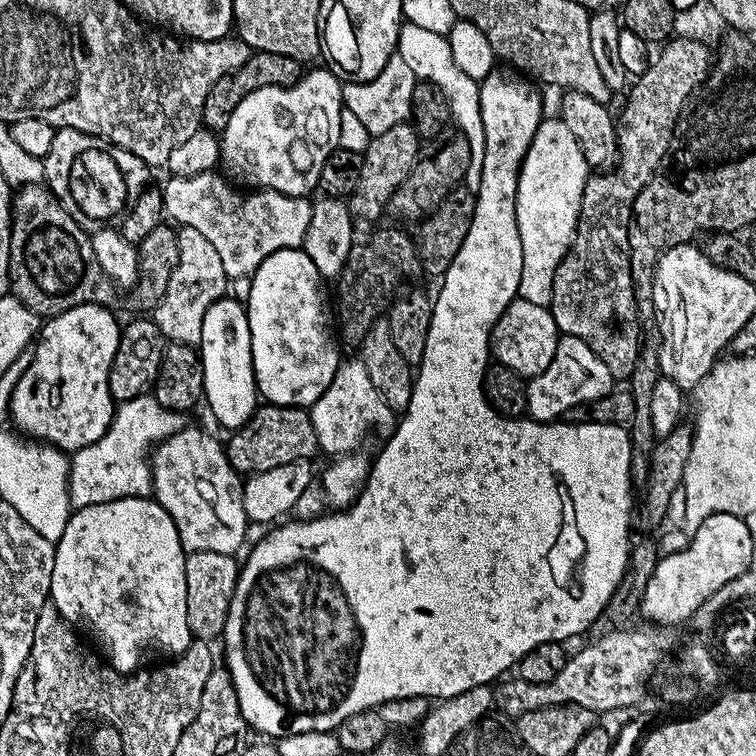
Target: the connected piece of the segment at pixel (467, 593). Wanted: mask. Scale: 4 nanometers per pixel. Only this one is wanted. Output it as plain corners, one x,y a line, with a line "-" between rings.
511,66
493,67
492,72
479,81
478,107
484,127
484,153
480,186
474,192
476,205
470,230
466,230
466,238
458,254
454,254
454,262
450,262
444,271
444,285
440,293
432,300
430,334
426,334
426,350
414,372
410,402
393,427
391,436
383,441
384,449
377,454
376,460
374,456
371,461
364,489
353,504
343,510
333,511
333,516
321,514
315,520
293,519
292,524
284,522
273,527
269,531
273,532
262,537
253,546
252,553
240,564
240,574
236,577
222,637
223,663
234,682
238,706
249,729
256,731
257,728
264,736
279,738
307,732
335,732
342,722
346,722
346,718
359,712
379,709
381,704
394,698
447,698
462,694
474,686
491,685
507,673
504,672
507,668
515,669
521,658
534,650
534,646
542,646
542,642
551,640
568,642
571,636
579,632
587,633
598,614
602,614
606,602
610,602
610,594
614,594
626,570
630,547
628,527
632,524
634,495
630,474
632,437
629,429
501,416
484,396
484,372
490,363
492,328
506,306
517,299
522,282
522,238
518,234
516,221
516,195
520,167
530,150
530,144
534,142
534,134
541,120
546,116
539,90
527,75

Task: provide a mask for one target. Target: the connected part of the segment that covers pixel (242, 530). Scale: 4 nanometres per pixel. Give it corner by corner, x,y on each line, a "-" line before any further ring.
185,426
160,441
150,459
154,499
170,514
185,553
239,553
250,521
242,506
244,480
230,466
225,445
200,428

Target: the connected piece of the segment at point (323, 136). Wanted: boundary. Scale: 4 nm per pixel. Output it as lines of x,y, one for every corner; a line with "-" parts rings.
316,68
309,76
308,73
301,75
300,81
290,88
263,88
254,90
254,94
246,94
246,98
238,102
238,110
230,114
230,122
220,136
220,164
223,171
229,177
237,176
241,185
256,190
307,197
308,191
319,185
322,166
340,142
342,84
333,76
324,68

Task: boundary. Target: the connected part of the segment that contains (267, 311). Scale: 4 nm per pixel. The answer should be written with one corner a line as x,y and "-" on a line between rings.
303,247
278,250
257,266
250,283
246,307
257,393
270,404
308,408
326,394
326,386
334,382
334,374
342,363
324,317
318,266
310,262

